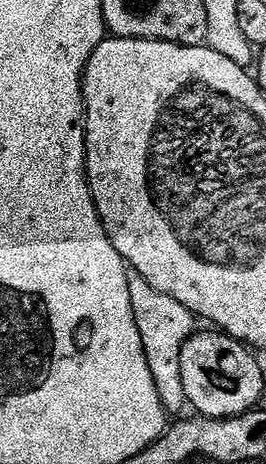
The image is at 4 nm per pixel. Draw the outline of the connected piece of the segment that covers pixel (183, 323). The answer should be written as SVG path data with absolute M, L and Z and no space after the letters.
M128 268L127 278L129 299L133 302L133 319L137 319L137 331L141 331L141 347L145 351L149 372L152 373L153 383L157 387L157 395L161 395L161 403L167 408L168 414L182 414L188 404L185 383L181 383L181 351L187 340L197 332L197 318L194 313L181 307L177 299L161 295L161 291L154 289L135 269Z

